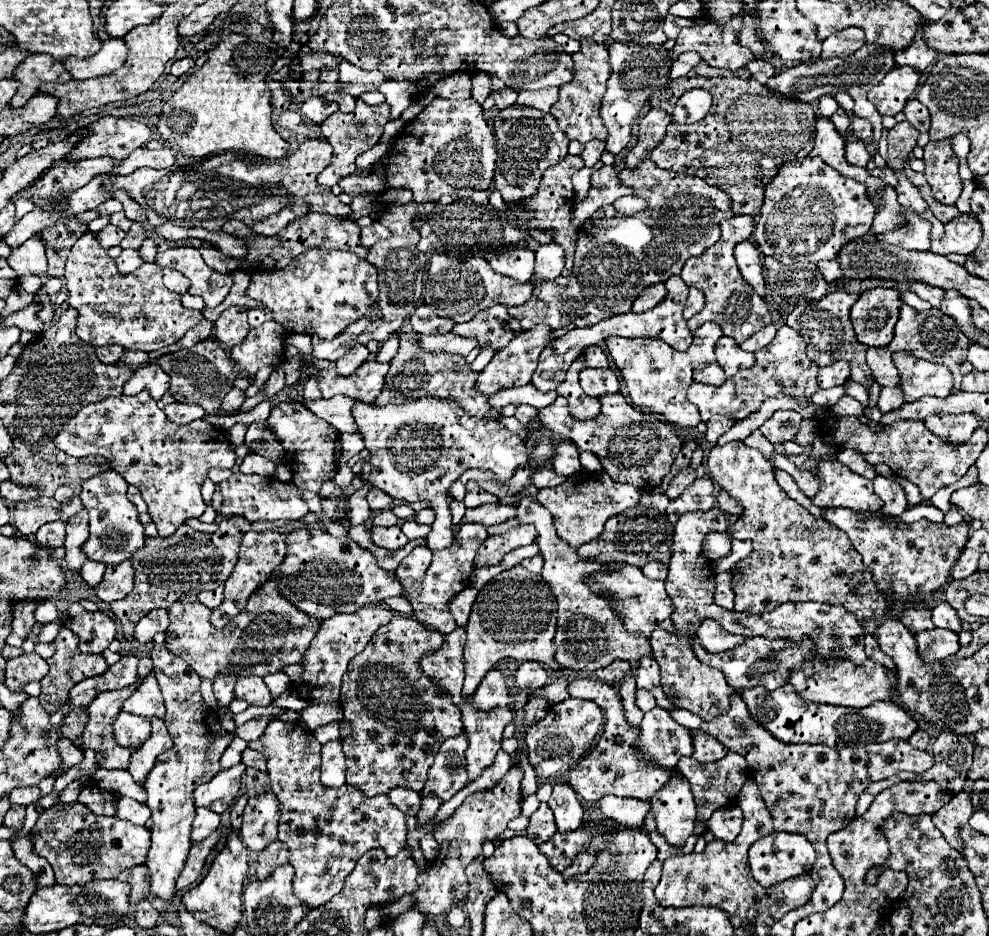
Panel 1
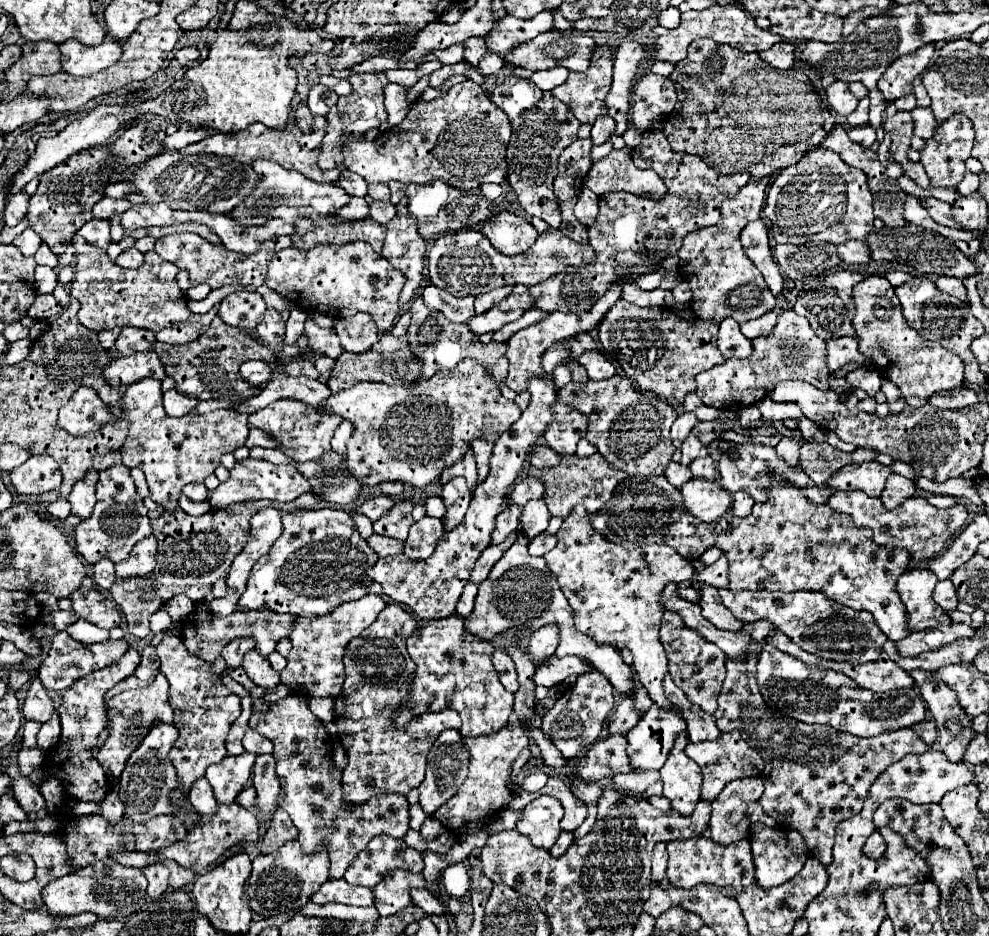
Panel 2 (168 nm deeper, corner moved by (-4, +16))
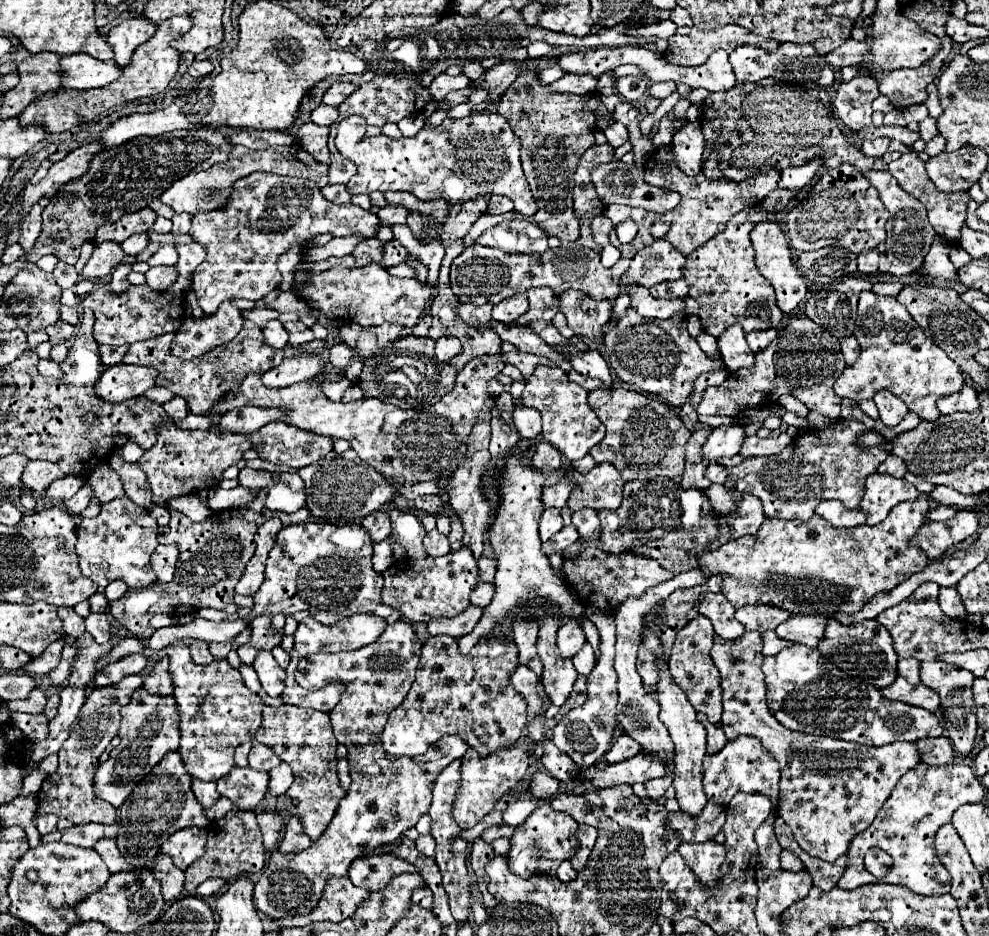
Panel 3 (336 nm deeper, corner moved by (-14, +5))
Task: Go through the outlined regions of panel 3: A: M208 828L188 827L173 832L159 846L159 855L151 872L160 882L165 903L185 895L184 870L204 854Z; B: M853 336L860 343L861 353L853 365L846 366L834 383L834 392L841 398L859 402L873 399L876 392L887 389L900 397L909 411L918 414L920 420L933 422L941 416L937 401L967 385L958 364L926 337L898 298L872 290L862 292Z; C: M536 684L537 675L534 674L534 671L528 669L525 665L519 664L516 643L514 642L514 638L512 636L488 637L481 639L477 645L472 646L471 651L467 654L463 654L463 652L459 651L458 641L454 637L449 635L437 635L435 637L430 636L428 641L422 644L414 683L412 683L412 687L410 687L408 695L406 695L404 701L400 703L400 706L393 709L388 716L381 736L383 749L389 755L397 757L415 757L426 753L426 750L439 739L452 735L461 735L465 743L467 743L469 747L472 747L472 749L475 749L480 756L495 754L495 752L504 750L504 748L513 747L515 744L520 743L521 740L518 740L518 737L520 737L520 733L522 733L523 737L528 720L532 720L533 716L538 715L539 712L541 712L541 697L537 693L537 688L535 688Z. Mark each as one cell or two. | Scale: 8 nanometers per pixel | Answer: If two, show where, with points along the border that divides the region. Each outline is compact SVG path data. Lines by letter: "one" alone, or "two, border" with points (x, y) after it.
A: two, border (159, 854), (165, 854), (183, 870)
B: one
C: two, border (518, 663), (509, 677), (509, 684), (525, 701), (528, 719)

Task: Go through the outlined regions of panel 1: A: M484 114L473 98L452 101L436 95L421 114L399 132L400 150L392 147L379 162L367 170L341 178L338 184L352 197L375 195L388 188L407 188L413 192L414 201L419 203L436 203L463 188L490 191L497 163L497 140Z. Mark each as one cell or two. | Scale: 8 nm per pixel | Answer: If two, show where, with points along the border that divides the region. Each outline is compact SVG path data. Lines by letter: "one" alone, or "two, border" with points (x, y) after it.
A: one

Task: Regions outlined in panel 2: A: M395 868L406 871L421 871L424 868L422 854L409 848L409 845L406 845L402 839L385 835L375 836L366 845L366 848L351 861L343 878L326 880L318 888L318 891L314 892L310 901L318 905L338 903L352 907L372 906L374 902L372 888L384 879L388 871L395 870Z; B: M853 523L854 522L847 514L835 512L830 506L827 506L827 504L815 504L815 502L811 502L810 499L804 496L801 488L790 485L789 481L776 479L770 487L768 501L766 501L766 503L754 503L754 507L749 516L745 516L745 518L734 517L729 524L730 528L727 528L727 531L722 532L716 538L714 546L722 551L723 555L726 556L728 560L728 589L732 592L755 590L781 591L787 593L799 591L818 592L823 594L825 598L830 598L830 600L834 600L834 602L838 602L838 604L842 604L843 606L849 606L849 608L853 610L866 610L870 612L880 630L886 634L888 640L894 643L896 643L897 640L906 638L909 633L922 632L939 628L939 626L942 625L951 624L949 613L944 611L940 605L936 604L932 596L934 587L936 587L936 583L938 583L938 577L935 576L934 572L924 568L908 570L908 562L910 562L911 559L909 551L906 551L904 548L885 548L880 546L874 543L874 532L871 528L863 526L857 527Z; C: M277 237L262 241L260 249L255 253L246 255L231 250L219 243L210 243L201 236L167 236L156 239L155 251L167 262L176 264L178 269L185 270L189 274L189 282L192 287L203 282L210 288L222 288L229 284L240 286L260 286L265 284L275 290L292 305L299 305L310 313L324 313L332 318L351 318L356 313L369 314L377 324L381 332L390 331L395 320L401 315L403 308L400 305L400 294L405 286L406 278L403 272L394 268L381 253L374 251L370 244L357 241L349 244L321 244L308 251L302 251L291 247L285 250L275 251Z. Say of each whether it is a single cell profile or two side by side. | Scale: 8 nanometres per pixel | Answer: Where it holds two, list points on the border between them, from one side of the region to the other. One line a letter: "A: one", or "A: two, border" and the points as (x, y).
A: two, border (343, 877), (348, 883), (369, 886), (371, 888)
B: two, border (907, 569), (897, 578), (894, 589), (905, 607), (905, 627), (909, 632)
C: two, border (275, 251), (267, 266), (265, 282)

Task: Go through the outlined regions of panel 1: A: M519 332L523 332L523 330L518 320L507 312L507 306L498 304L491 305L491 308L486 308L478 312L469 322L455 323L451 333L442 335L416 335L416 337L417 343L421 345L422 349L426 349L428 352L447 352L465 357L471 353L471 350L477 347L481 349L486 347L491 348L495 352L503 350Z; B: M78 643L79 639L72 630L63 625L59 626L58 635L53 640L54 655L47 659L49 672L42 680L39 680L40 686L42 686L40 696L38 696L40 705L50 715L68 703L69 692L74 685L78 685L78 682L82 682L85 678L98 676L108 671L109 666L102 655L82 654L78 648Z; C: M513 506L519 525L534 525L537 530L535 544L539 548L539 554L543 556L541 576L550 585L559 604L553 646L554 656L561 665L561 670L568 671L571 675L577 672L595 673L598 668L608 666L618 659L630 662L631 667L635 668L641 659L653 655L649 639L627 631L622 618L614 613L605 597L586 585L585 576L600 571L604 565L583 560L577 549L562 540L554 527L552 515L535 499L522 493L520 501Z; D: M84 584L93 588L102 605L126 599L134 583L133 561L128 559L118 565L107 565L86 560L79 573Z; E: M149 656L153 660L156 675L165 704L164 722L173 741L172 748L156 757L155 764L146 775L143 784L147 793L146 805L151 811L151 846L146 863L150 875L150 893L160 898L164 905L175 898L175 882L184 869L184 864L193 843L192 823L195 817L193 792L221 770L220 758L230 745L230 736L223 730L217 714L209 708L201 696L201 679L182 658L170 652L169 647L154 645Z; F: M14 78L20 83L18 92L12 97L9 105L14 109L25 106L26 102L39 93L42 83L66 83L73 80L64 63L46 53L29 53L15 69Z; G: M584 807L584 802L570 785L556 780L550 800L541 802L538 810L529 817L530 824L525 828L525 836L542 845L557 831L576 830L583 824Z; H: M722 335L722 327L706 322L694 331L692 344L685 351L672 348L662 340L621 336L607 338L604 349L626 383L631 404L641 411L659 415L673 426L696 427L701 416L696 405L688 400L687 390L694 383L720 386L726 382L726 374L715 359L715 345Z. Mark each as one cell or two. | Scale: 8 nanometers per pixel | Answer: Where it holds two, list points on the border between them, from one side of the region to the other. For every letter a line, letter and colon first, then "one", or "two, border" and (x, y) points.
A: two, border (450, 333), (474, 338), (478, 346)
B: one
C: one
D: two, border (107, 565), (101, 579), (92, 587)
E: one
F: one
G: two, border (547, 803), (553, 813), (557, 830)
H: one

